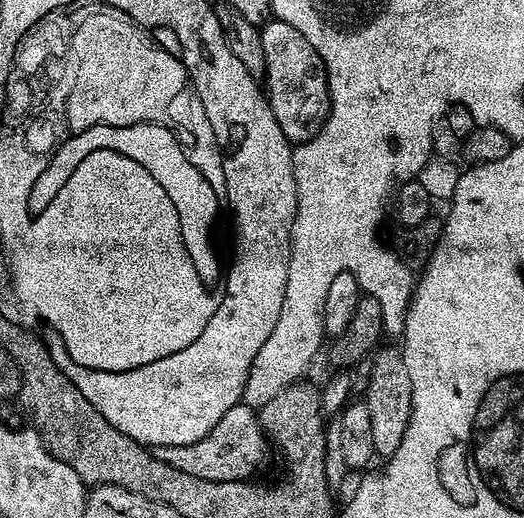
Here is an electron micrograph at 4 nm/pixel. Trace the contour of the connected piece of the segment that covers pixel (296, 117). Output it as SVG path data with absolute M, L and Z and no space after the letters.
M270 20L260 27L260 31L265 57L263 82L267 87L271 112L289 143L309 142L329 119L329 78L323 60L303 32L291 28L291 24Z

